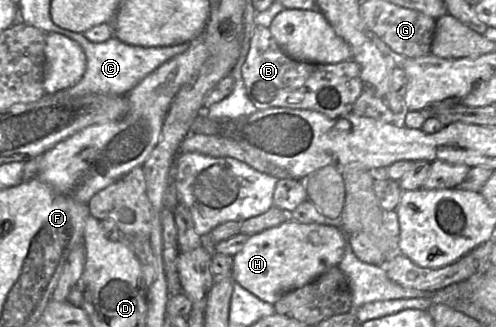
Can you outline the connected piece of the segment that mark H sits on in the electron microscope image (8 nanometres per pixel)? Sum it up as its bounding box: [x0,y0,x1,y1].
[231,219,347,303]

